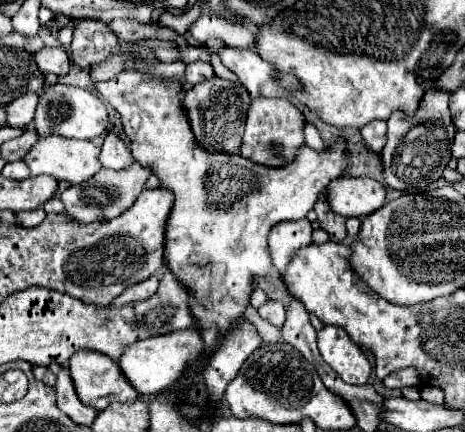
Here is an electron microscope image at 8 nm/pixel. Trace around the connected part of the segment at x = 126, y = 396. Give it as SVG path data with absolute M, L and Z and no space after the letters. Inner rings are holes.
M80 349L80 353L72 355L68 369L72 375L74 387L78 391L78 397L100 411L116 401L120 403L136 401L136 391L132 389L132 385L128 385L128 381L124 381L124 373L120 373L120 365L116 365L116 361L112 361L110 357L104 357L102 353L92 353L92 349Z

